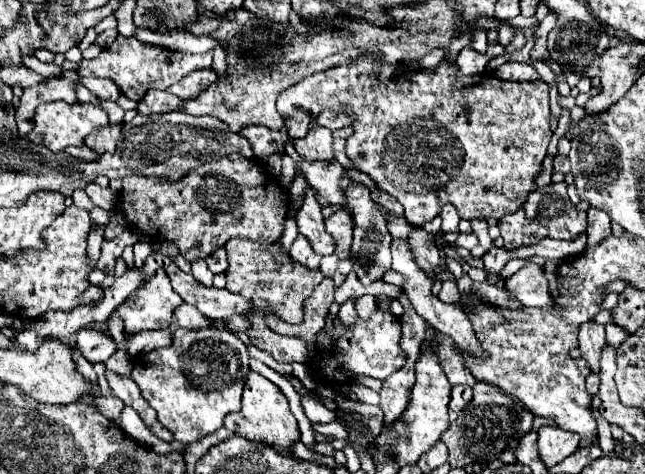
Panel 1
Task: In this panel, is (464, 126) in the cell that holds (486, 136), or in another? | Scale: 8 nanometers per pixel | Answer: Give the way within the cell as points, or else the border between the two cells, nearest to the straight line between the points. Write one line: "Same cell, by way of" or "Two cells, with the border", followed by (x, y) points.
Same cell, by way of (470, 130), (464, 128)

